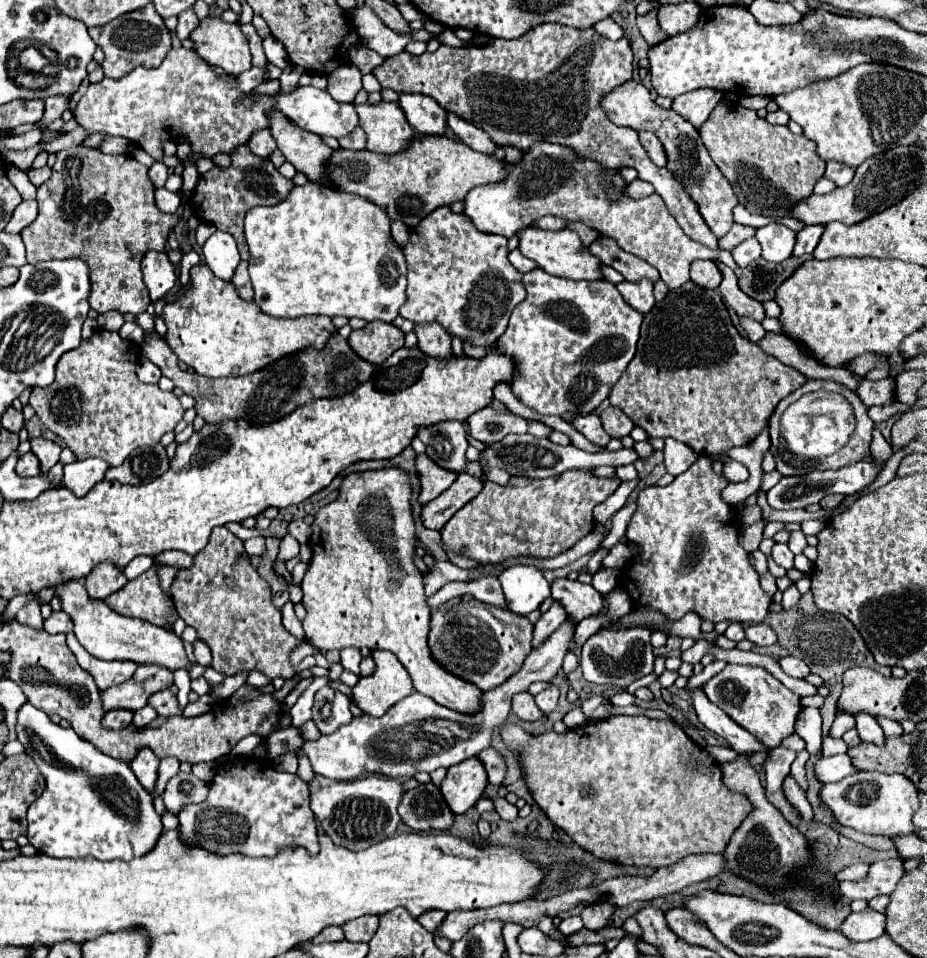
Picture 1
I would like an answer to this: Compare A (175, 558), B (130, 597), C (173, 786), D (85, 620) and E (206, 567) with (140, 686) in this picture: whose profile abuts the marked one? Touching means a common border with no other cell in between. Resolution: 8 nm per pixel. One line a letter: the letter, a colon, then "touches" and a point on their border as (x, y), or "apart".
A: apart
B: apart
C: apart
D: touches (157, 663)
E: apart

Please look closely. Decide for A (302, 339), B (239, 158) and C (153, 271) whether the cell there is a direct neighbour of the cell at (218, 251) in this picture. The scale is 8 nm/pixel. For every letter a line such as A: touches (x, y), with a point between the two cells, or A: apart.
A: touches (215, 273)
B: touches (234, 241)
C: apart

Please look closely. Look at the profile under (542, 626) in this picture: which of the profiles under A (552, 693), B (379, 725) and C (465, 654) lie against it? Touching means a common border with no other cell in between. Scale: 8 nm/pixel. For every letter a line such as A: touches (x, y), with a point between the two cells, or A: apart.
A: apart
B: touches (549, 634)
C: touches (532, 636)

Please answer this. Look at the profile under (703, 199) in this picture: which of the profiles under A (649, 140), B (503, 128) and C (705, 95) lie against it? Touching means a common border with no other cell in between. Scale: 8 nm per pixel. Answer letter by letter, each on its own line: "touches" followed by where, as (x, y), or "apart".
A: touches (660, 143)
B: touches (694, 201)
C: touches (684, 118)

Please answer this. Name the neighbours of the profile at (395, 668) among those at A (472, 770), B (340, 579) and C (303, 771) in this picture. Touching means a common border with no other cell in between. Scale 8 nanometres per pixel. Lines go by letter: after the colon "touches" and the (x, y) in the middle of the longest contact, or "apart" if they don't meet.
A: apart
B: touches (400, 663)
C: apart

